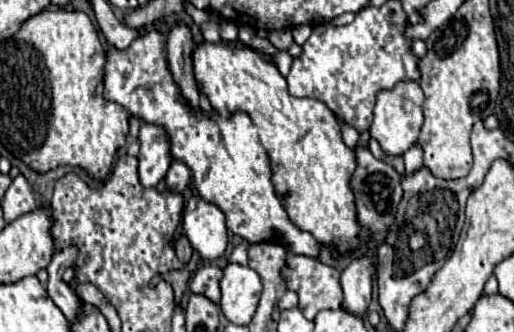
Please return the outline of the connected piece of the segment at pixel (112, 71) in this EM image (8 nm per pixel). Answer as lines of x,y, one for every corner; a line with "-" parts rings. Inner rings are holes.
158,28
140,32
124,50
114,46
106,50
104,98
120,104
130,116
166,130
170,138
170,156
190,168
198,194
226,214
226,226
234,234
252,244
278,240
294,254
318,256
320,244
290,222
280,198
274,194
270,162
258,142
250,116
246,112
220,114
214,108
210,112
202,108
192,110
170,74
166,36

